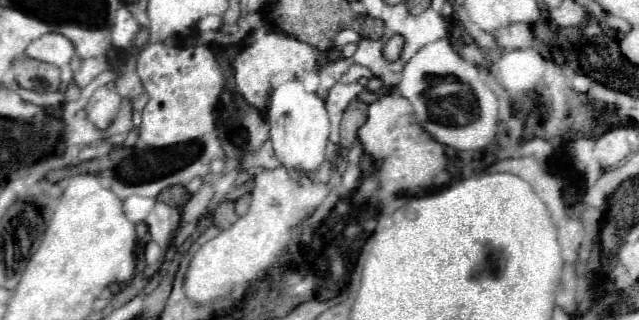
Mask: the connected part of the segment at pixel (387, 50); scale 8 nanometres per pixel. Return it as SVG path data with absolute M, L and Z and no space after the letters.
M391 36L389 40L385 40L383 44L383 58L385 62L397 62L399 60L399 54L401 54L401 48L403 48L403 38L401 36Z

